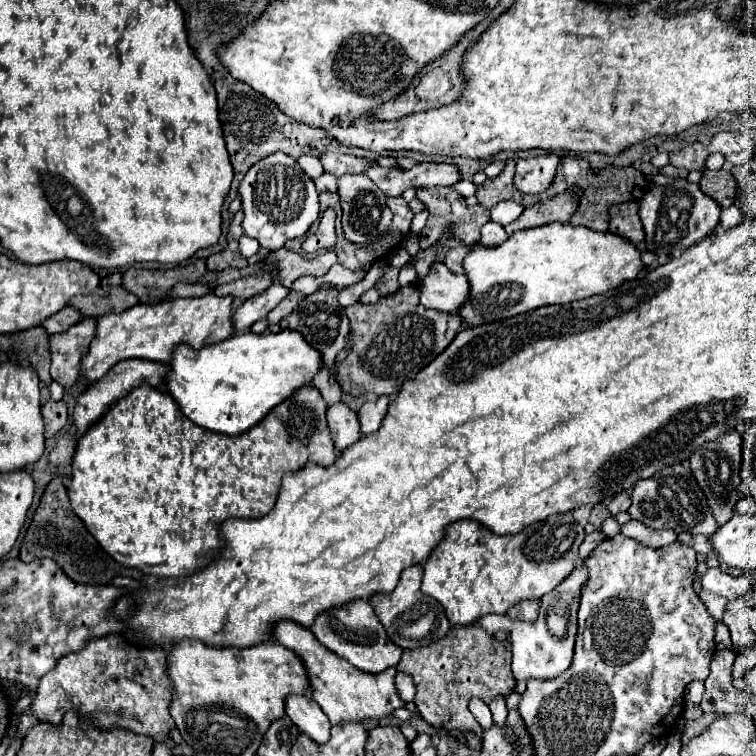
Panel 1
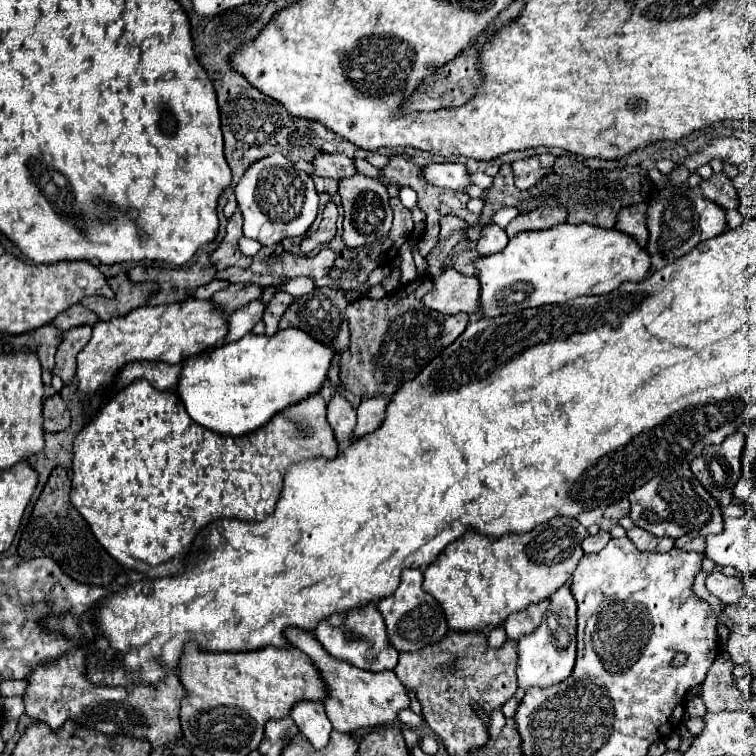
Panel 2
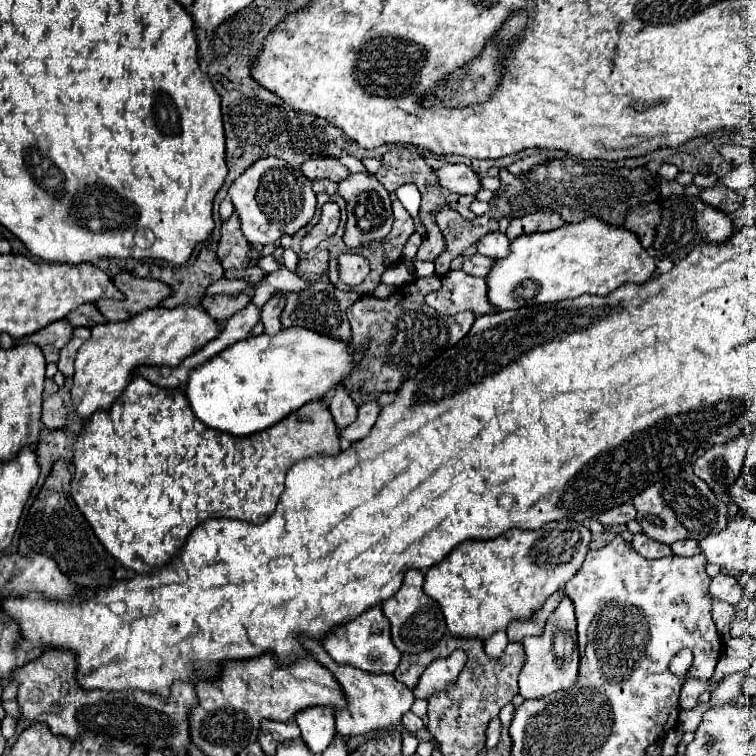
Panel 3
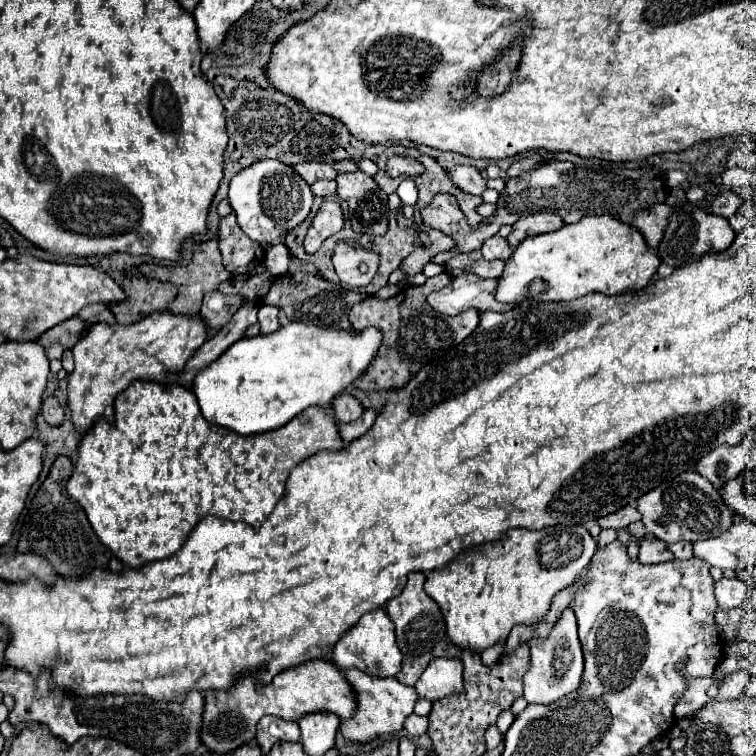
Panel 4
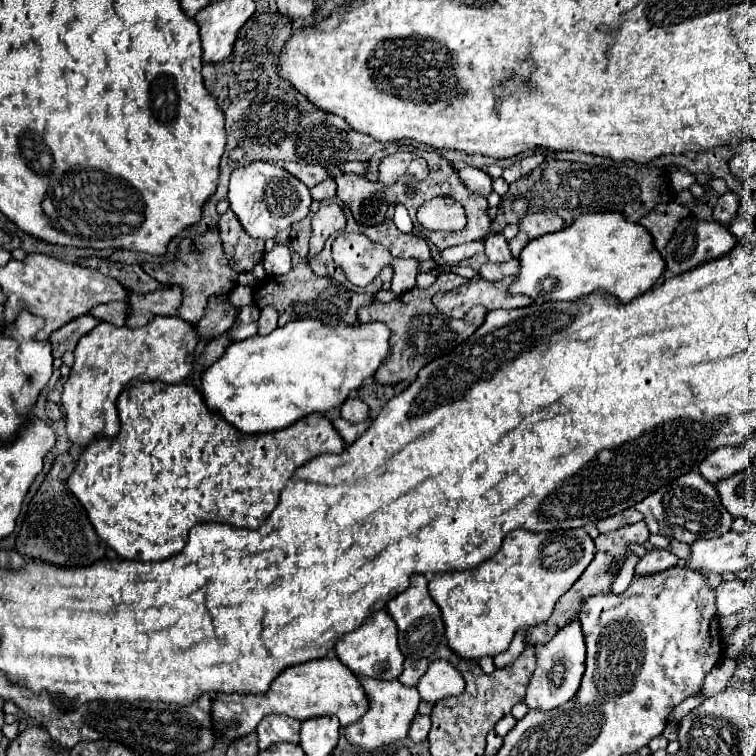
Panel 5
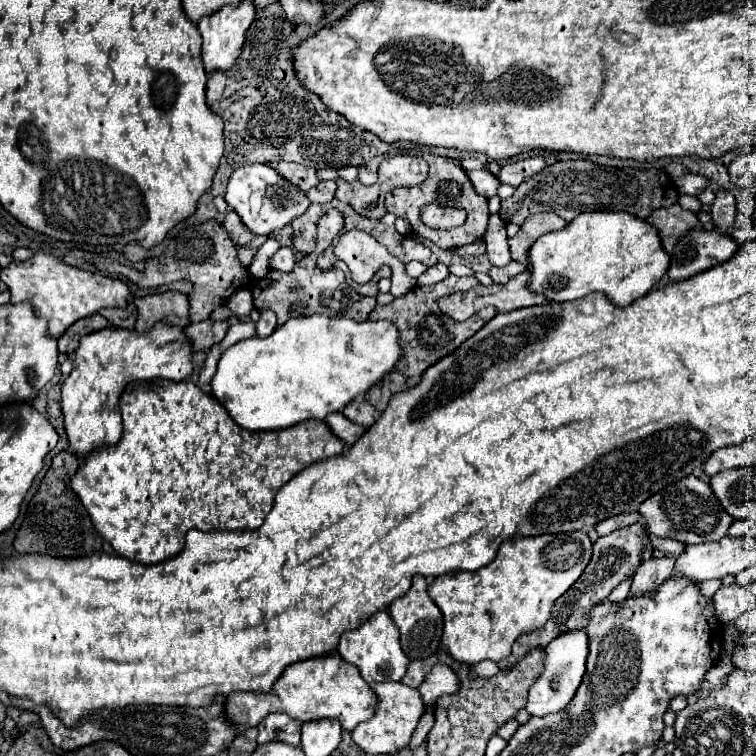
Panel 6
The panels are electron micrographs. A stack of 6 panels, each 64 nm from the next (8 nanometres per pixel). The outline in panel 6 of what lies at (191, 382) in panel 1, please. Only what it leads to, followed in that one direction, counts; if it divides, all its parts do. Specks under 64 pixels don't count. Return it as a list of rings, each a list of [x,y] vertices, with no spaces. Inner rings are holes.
[[[322,314],[290,318],[268,338],[248,338],[230,346],[217,364],[211,394],[225,406],[230,416],[248,430],[280,430],[304,420],[324,420],[328,414],[344,410],[356,396],[364,396],[404,358],[400,350],[400,330],[390,320],[356,322],[352,318],[328,318]]]

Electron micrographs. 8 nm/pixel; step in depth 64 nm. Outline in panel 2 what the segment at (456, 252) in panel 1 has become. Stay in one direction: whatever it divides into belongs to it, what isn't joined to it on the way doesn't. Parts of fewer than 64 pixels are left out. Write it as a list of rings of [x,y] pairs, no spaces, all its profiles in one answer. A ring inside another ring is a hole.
[[[466,250],[466,252],[460,252],[460,254],[452,256],[452,266],[454,266],[458,272],[464,272],[466,276],[476,276],[476,266],[474,266],[474,262],[480,260],[480,258],[482,258],[482,256],[480,256],[478,252]]]

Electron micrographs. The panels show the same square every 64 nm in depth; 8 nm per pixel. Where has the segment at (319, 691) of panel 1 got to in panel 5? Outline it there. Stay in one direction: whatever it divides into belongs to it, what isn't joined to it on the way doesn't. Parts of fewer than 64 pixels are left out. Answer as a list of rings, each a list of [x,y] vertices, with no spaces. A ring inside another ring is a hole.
[[[358,676],[358,678],[368,692],[370,710],[358,722],[354,722],[346,728],[348,742],[376,754],[376,752],[382,752],[390,744],[406,740],[408,732],[410,732],[410,726],[412,726],[412,720],[418,714],[418,706],[420,706],[420,694],[416,692],[416,688],[404,686],[398,680],[384,682],[384,680],[364,678],[364,676]]]

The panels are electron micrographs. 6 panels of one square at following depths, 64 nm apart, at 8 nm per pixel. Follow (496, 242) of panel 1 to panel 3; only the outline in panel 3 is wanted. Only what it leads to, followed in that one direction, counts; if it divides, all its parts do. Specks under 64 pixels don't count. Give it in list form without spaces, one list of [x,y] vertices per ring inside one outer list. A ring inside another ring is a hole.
[[[492,232],[492,234],[486,234],[480,242],[478,242],[478,252],[482,256],[488,256],[488,258],[504,258],[506,252],[510,252],[510,242],[506,238],[506,234],[502,232]]]

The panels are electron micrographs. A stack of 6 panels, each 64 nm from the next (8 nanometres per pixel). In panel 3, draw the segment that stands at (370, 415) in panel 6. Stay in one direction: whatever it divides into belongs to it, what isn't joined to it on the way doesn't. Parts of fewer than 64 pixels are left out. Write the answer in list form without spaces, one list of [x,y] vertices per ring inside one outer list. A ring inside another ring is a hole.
[[[338,386],[332,400],[330,400],[330,412],[334,416],[334,422],[338,428],[344,428],[348,424],[352,424],[358,416],[358,406],[354,404],[354,400],[350,398],[348,390],[344,386]]]

